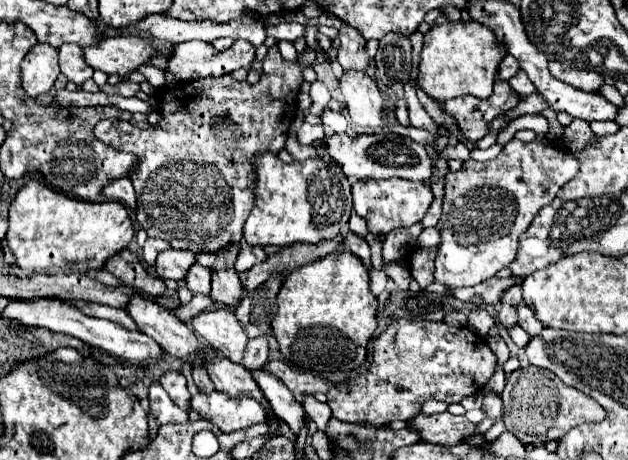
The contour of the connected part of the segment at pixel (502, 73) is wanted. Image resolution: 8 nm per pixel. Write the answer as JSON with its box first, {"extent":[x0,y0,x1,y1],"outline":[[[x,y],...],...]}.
{"extent":[498,55,520,81],"outline":[[[506,55],[506,57],[502,59],[500,67],[498,67],[498,79],[502,79],[502,81],[508,81],[519,70],[520,67],[518,67],[518,61],[516,61],[516,59],[512,59],[510,55]]]}

